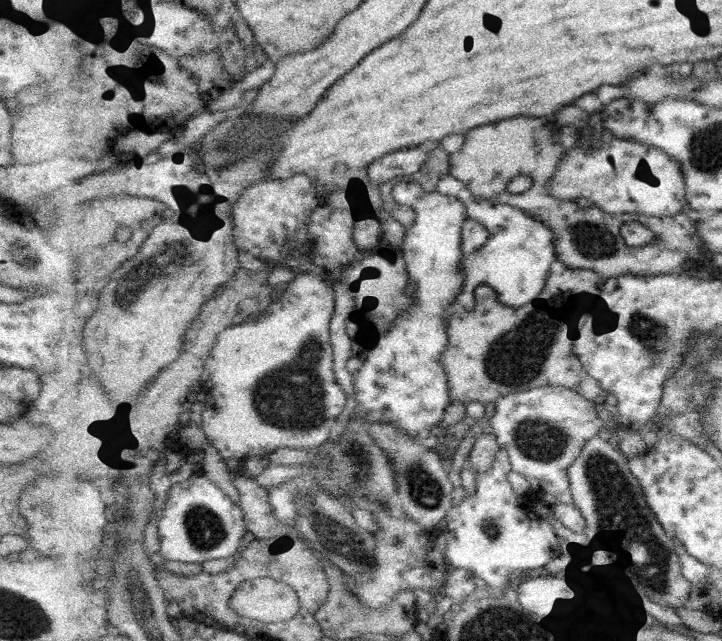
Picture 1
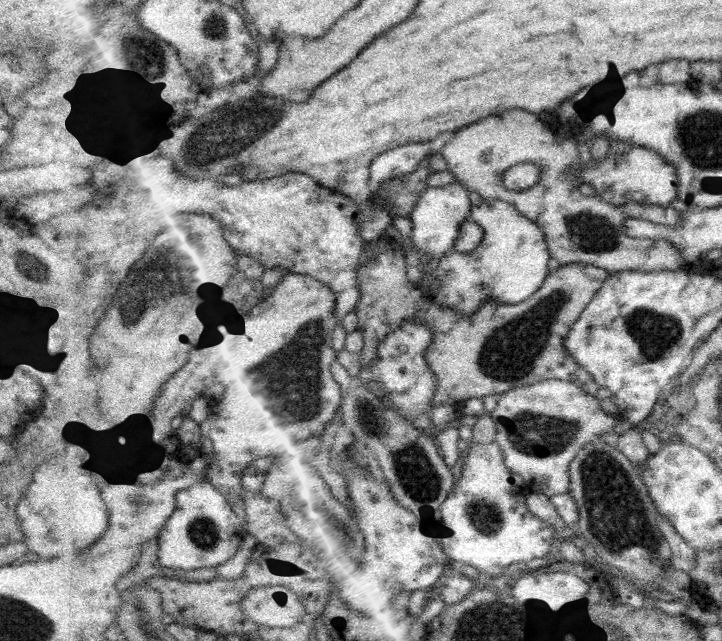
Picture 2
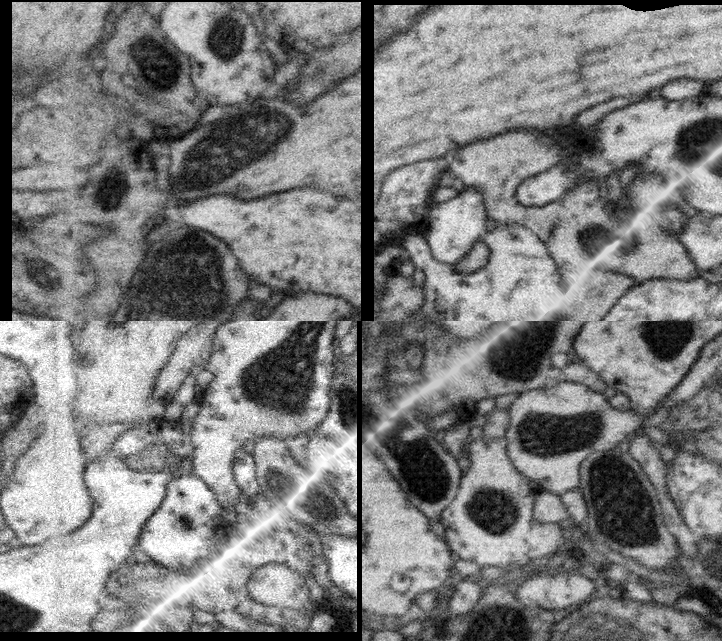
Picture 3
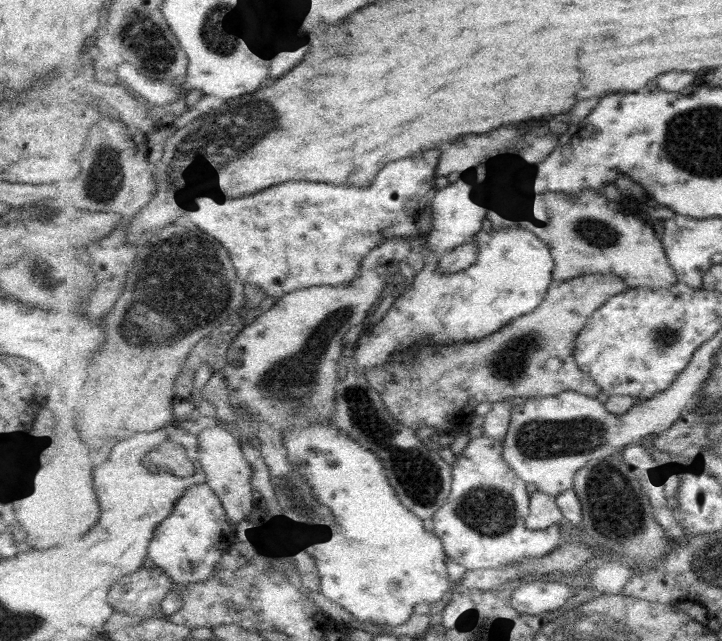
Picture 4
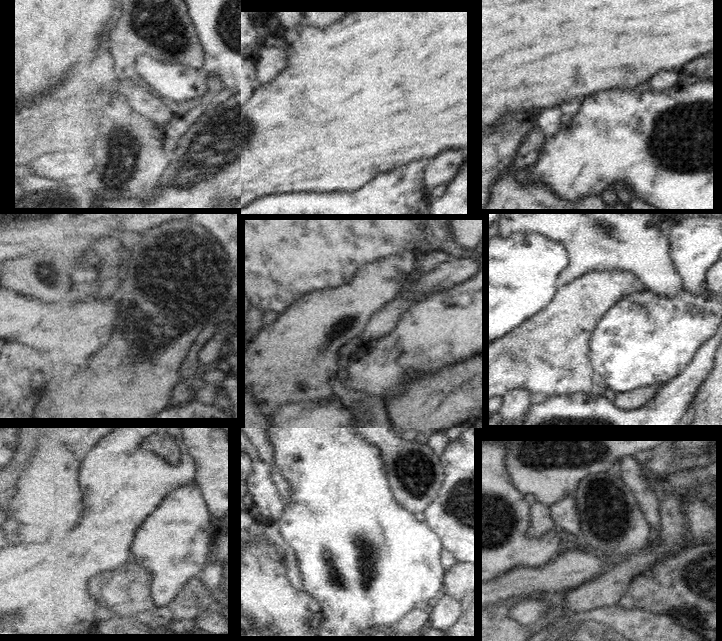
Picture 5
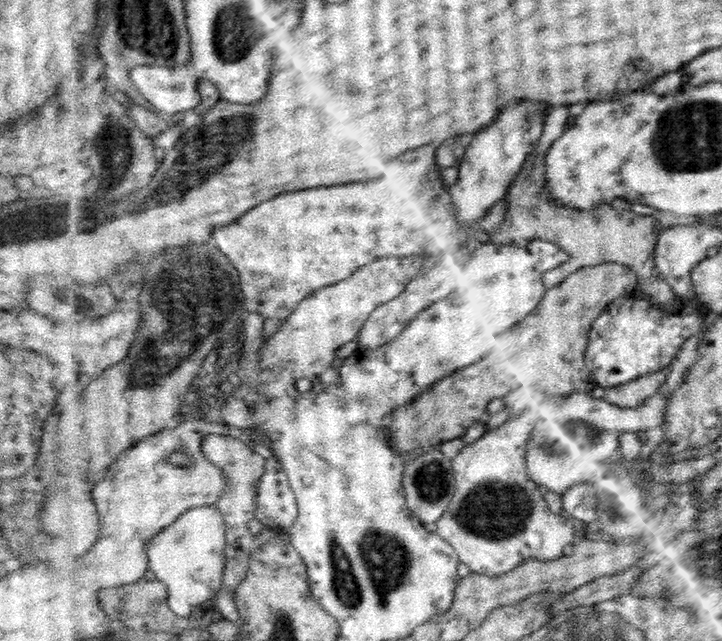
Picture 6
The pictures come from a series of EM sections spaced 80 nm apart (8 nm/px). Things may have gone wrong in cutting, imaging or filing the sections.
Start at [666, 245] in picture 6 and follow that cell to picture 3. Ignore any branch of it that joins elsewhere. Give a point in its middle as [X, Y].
[712, 240]

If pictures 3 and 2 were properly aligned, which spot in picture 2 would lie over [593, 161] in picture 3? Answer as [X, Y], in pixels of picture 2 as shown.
[583, 146]

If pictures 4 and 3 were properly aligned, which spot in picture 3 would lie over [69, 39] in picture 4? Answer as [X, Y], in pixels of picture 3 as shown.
[75, 46]

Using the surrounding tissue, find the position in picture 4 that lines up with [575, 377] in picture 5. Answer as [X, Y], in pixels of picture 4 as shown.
[568, 380]

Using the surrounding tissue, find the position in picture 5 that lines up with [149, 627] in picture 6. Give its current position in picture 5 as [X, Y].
[132, 613]

